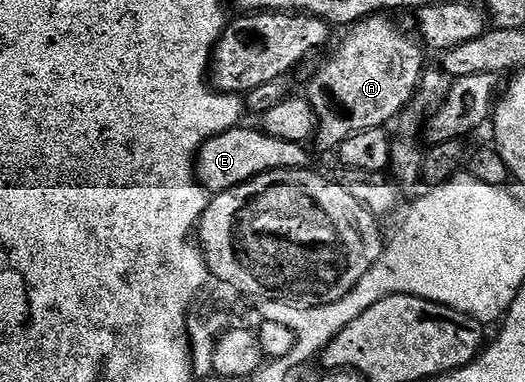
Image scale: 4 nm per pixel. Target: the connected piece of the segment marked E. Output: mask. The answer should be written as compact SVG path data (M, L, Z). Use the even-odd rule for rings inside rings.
M236 127L206 141L195 155L195 179L208 194L224 193L226 189L251 181L262 173L276 169L302 169L308 164L306 148L283 139L273 139L262 128Z

